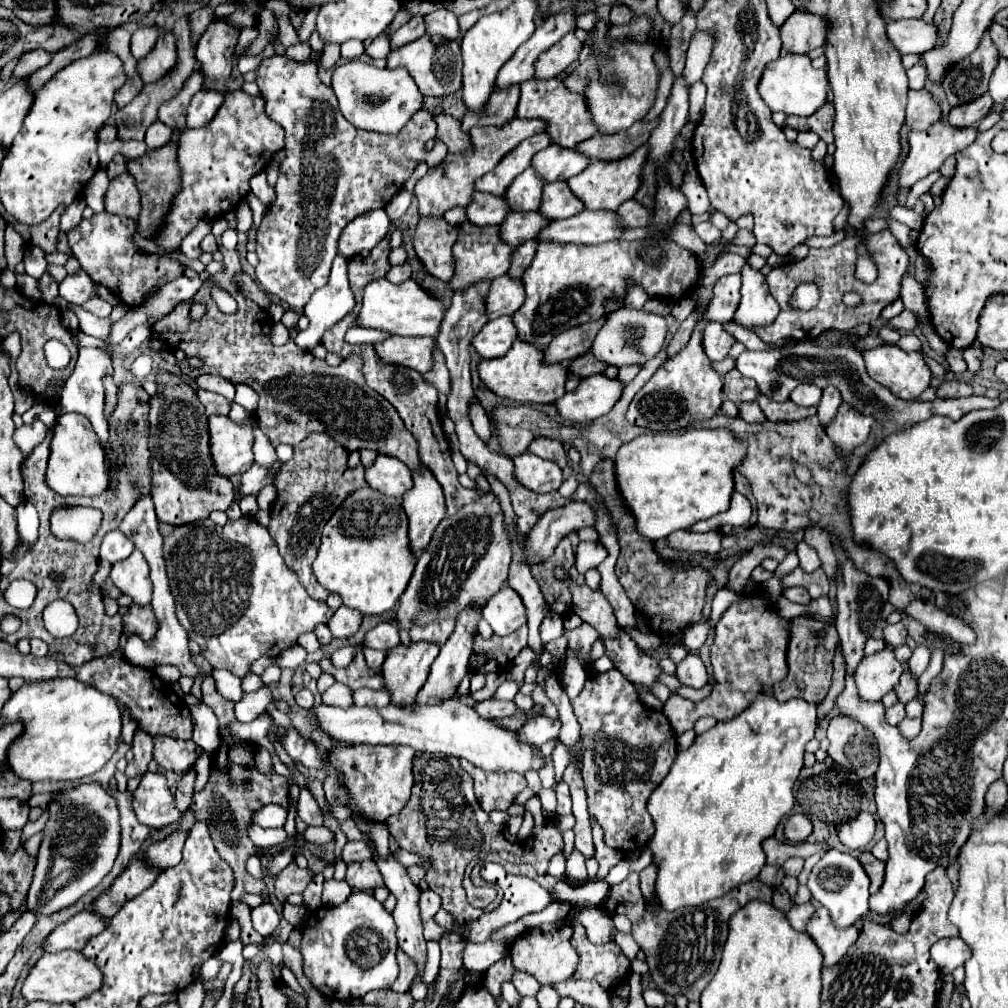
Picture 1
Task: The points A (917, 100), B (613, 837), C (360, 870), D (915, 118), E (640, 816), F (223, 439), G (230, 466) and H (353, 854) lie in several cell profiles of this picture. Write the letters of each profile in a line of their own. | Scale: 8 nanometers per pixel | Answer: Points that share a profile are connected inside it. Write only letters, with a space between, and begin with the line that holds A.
A D
B E
C
F G
H

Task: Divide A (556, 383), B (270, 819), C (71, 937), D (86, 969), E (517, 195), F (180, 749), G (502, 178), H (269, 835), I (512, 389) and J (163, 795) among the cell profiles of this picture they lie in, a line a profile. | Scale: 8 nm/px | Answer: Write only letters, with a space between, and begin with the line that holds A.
A I
B
C
D
E
F
G
H
J

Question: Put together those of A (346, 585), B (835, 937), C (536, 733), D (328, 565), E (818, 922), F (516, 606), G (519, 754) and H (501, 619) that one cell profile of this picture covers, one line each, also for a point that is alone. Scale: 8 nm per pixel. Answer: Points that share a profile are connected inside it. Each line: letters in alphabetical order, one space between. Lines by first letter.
A D
B E
C
F H
G

